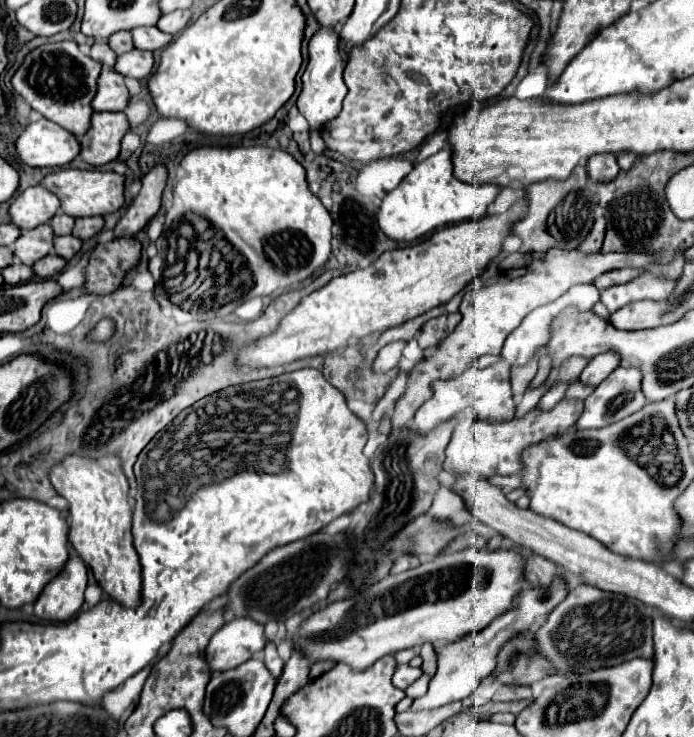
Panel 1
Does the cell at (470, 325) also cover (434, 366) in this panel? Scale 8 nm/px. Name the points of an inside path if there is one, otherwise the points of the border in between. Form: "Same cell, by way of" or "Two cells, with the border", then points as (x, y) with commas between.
Same cell, by way of (449, 344)

